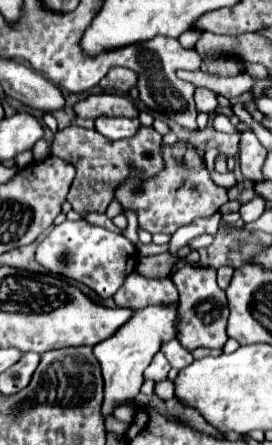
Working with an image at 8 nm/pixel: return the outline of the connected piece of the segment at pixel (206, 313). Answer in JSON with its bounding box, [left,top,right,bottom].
[171,264,229,350]

